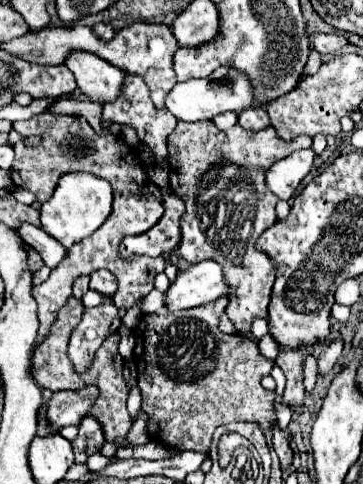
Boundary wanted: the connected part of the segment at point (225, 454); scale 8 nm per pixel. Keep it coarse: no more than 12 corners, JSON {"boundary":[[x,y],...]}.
{"boundary":[[224,433],[218,444],[218,463],[226,467],[236,447],[250,447],[238,433]]}

